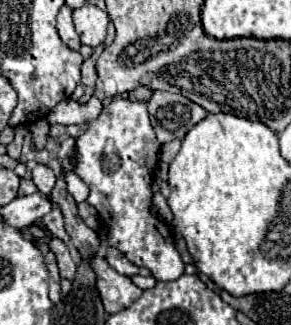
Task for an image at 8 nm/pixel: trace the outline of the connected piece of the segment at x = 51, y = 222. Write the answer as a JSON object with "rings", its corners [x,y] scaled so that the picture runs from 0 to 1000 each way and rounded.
{"rings":[[[182,634],[182,646],[175,646],[168,658],[155,658],[141,677],[148,677],[155,695],[182,714],[189,732],[203,732],[203,738],[216,738],[216,745],[237,745],[237,720],[230,720],[223,702],[216,702],[216,658],[210,658],[210,646],[203,646],[196,634]]]}

